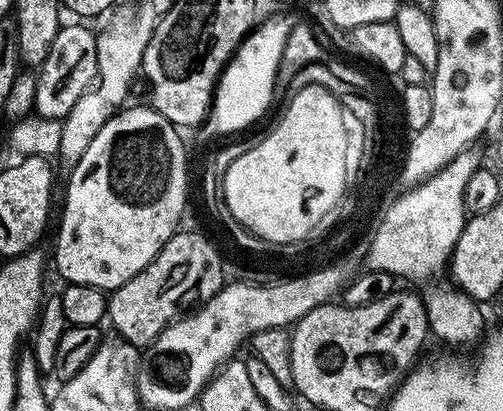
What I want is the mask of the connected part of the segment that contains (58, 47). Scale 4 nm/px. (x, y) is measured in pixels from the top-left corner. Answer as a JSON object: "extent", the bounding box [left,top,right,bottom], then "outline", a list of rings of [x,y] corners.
{"extent":[34,23,98,121],"outline":[[[65,23],[57,32],[51,43],[50,52],[43,65],[36,72],[36,89],[34,90],[34,112],[41,120],[63,121],[65,116],[74,110],[74,102],[82,98],[82,94],[96,79],[98,66],[97,33],[87,28],[87,23]]]}

